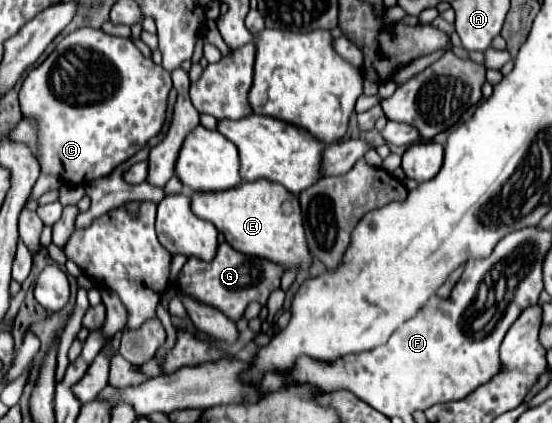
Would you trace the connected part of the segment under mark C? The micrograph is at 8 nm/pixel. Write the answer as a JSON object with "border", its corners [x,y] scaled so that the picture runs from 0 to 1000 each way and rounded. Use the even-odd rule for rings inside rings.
{"border":[[[168,66],[129,76],[78,151],[49,175],[34,213],[42,274],[67,293],[74,407],[100,416],[125,440],[158,440],[176,421],[197,416],[292,307],[310,203],[310,175],[263,137],[234,90],[197,85]]]}

